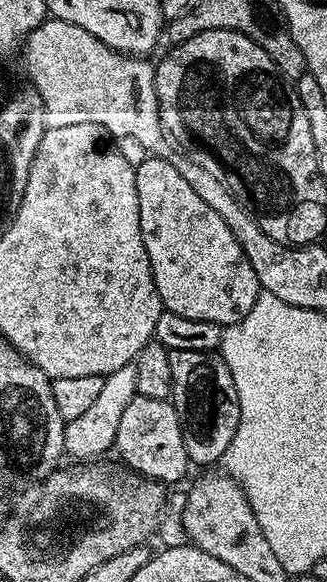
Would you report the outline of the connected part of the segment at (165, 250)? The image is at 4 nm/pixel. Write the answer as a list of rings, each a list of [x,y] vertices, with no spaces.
[[[153,154],[134,169],[136,174],[136,199],[140,202],[140,234],[144,238],[144,250],[148,250],[148,262],[156,282],[156,290],[162,299],[163,309],[182,318],[196,318],[213,324],[235,324],[252,310],[260,291],[256,270],[242,252],[240,242],[228,230],[228,222],[188,186],[184,174],[172,166],[169,159]]]

